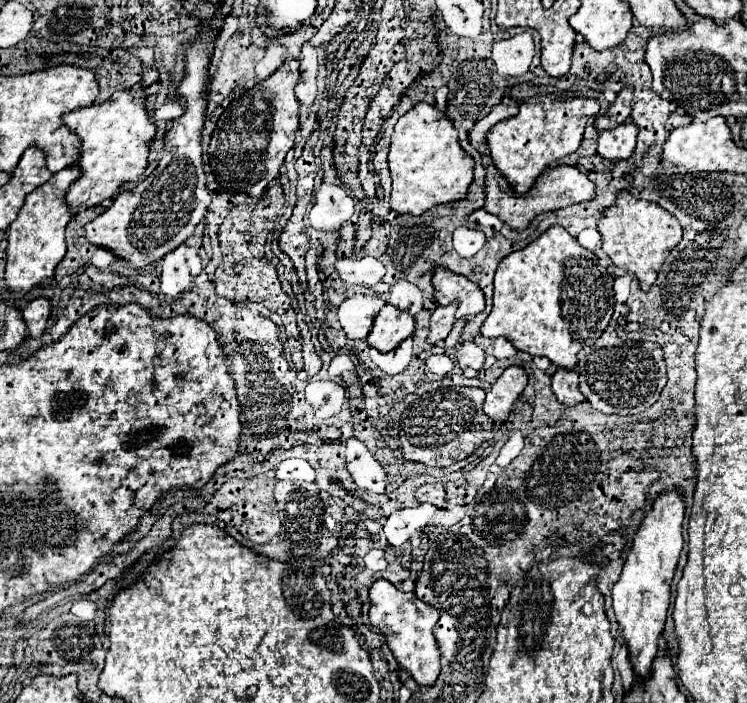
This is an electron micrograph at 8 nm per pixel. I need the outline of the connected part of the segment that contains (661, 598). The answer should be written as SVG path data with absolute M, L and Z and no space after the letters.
M668 489L660 493L652 509L644 515L632 549L626 557L620 579L612 589L616 619L622 625L622 637L630 651L630 663L638 677L648 677L652 661L658 653L658 637L664 629L666 609L670 599L670 583L676 571L676 563L682 551L682 523L684 523L686 503L678 489Z

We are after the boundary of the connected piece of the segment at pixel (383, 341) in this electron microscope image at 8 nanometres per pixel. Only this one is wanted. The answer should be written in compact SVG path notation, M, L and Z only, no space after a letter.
M384 305L374 317L372 331L368 333L370 347L388 353L396 349L406 337L414 333L414 317L396 309L394 305Z

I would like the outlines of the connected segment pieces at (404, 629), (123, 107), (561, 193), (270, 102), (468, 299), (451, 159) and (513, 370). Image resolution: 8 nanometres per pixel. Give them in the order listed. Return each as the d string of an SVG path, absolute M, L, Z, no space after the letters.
M378 579L370 587L370 623L380 629L386 637L390 651L394 653L400 669L408 671L418 685L430 687L440 675L440 647L434 639L434 625L438 621L438 611L420 601L414 593L404 593L396 589L390 581Z
M116 91L108 101L66 113L62 119L70 131L82 137L82 157L78 163L82 177L76 179L66 193L66 201L72 209L94 207L106 199L116 197L126 183L138 181L146 171L156 125L150 123L144 95Z
M558 165L558 167L546 169L546 171L536 179L536 183L532 185L532 189L530 189L526 195L520 195L520 197L510 197L510 195L506 195L506 193L500 189L494 171L490 171L490 169L486 167L484 191L486 191L484 209L486 209L488 213L496 215L500 221L504 221L506 225L510 225L510 227L516 229L516 231L526 229L528 223L530 223L536 215L540 215L540 213L556 211L556 209L562 209L562 207L568 207L568 205L574 205L574 203L582 203L582 201L594 199L594 183L592 183L582 171L578 171L576 167L568 167L568 165Z
M290 59L282 67L278 67L268 79L260 81L256 87L252 87L250 91L236 97L226 107L226 111L220 115L208 151L210 151L212 173L216 175L218 183L224 189L236 191L236 193L246 193L252 197L260 197L260 193L268 187L268 183L278 175L286 153L294 147L294 133L298 129L298 107L300 107L300 103L294 95L294 87L298 81L300 81L300 61Z
M436 265L432 273L432 285L434 285L434 299L438 301L438 305L456 303L458 307L456 319L478 315L484 309L482 289L464 275L452 273Z
M418 103L396 123L388 165L392 173L390 205L408 215L422 215L434 205L464 199L474 175L474 159L462 151L452 119L428 103Z
M512 365L508 367L498 379L496 383L486 391L486 401L484 401L484 413L492 419L492 421L506 421L508 413L512 411L514 401L518 399L518 395L524 391L528 383L528 375L522 367Z

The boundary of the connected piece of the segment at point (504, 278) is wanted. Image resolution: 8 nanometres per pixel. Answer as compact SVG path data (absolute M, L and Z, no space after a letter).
M552 225L536 241L500 261L494 275L494 307L480 331L490 339L506 337L518 351L530 353L532 357L548 357L556 367L574 369L578 351L584 345L594 345L610 323L614 311L612 281L612 273L600 265L594 253L584 249L562 225Z

